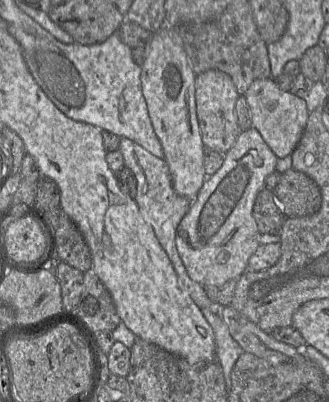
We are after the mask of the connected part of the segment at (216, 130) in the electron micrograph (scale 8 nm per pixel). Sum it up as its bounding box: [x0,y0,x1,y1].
[195,70,242,154]

